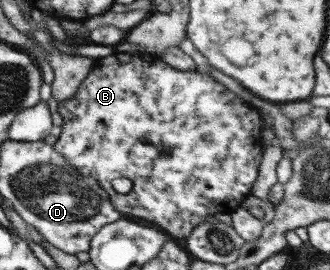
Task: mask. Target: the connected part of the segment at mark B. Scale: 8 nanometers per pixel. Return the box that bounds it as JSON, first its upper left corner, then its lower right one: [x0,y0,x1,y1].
[54,51,263,242]

